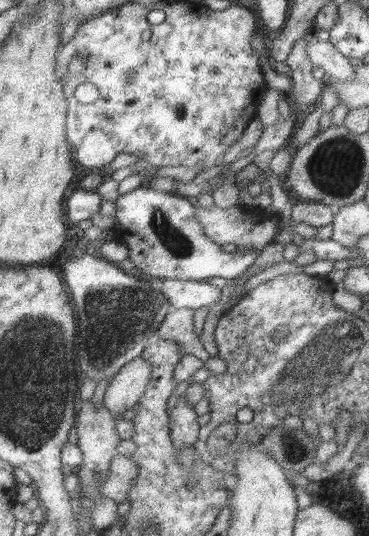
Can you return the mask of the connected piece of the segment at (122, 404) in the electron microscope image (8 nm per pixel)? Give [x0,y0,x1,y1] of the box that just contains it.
[103,357,151,417]

